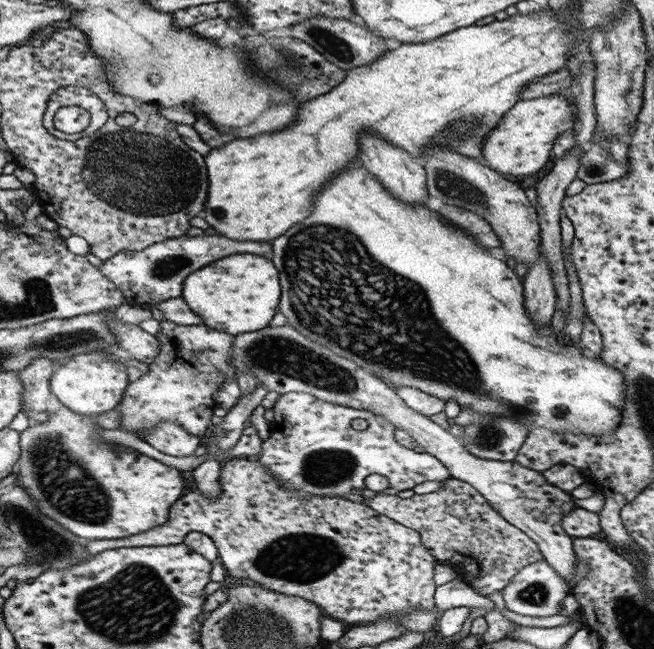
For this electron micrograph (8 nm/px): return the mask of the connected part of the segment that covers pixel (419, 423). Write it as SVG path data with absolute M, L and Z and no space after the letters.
M267 325L253 332L234 335L228 362L233 364L235 376L237 373L250 372L266 390L273 390L279 395L305 392L331 404L366 410L375 416L384 417L395 429L407 433L423 452L434 456L447 470L449 477L469 484L483 495L501 518L522 530L538 547L542 559L559 578L566 584L573 580L576 572L573 538L567 536L561 528L560 518L576 505L570 494L547 484L541 472L523 468L515 461L485 460L467 453L458 438L408 408L389 384L361 370L361 367L345 357L337 356L328 348L306 339L290 326Z

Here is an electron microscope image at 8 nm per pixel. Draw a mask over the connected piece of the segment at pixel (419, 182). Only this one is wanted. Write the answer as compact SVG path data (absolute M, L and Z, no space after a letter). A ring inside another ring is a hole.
M365 134L359 140L359 160L363 162L365 170L380 181L381 186L397 200L405 205L427 205L427 187L425 186L426 174L417 159L407 154L401 148L393 148L391 144L383 142L375 134Z

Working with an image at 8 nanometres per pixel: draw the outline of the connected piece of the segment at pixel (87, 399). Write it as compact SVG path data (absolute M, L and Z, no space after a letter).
M92 350L74 354L56 363L55 370L48 380L48 389L59 402L79 415L97 416L115 409L128 385L126 366L109 359L105 350Z

